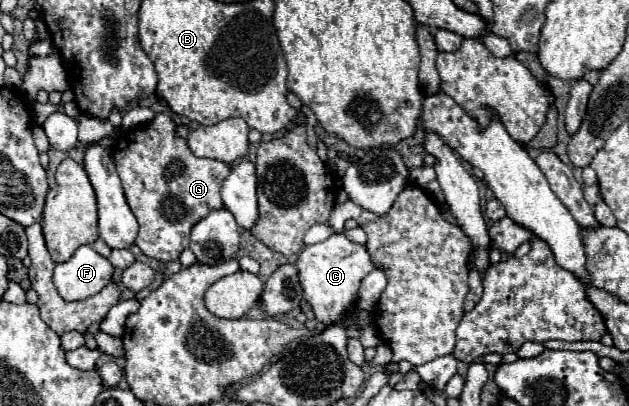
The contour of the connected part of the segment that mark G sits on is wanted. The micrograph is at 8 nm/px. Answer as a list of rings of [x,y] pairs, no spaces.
[[[170,114],[156,116],[144,128],[126,130],[122,134],[122,138],[118,140],[112,156],[114,156],[118,176],[122,180],[126,200],[128,200],[128,204],[130,204],[130,208],[132,208],[132,212],[138,218],[138,224],[140,224],[136,246],[148,258],[154,258],[154,260],[160,260],[160,262],[178,260],[180,252],[190,242],[192,226],[198,220],[202,220],[210,210],[216,210],[216,208],[224,206],[222,198],[220,198],[220,186],[222,186],[222,180],[230,174],[230,166],[224,164],[224,162],[218,162],[218,160],[210,160],[210,158],[196,158],[190,152],[186,140],[178,138],[174,134],[174,122],[170,118]]]

